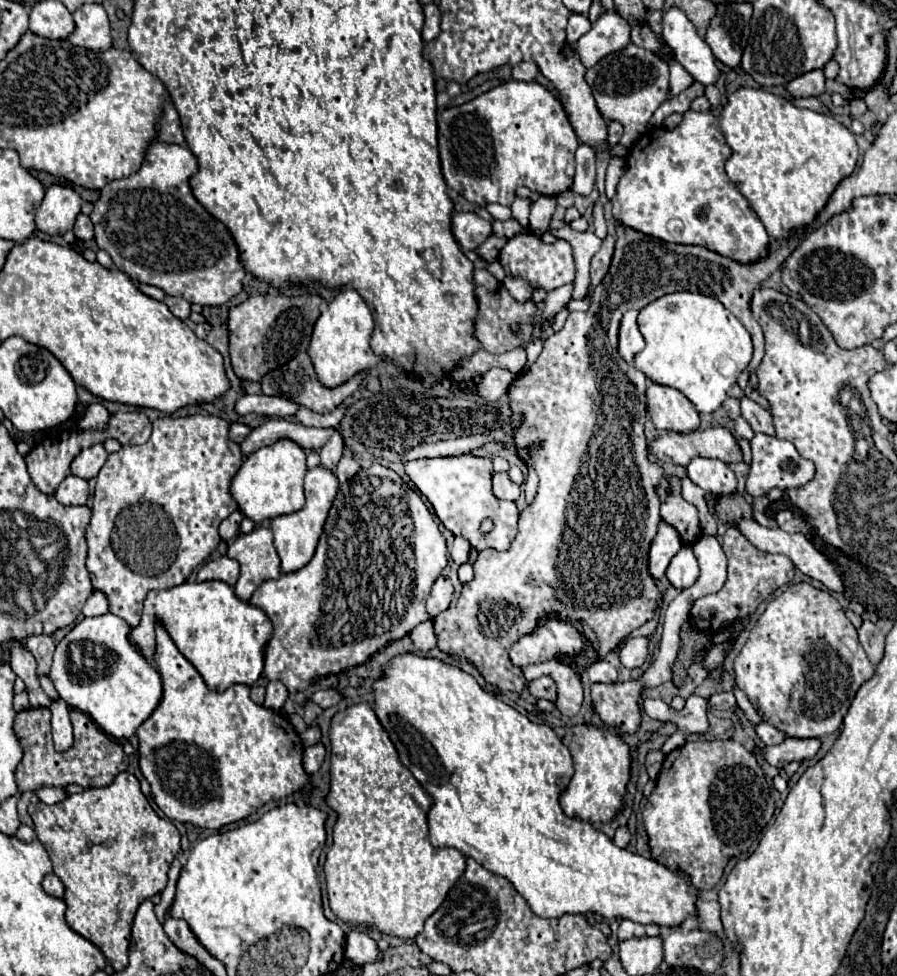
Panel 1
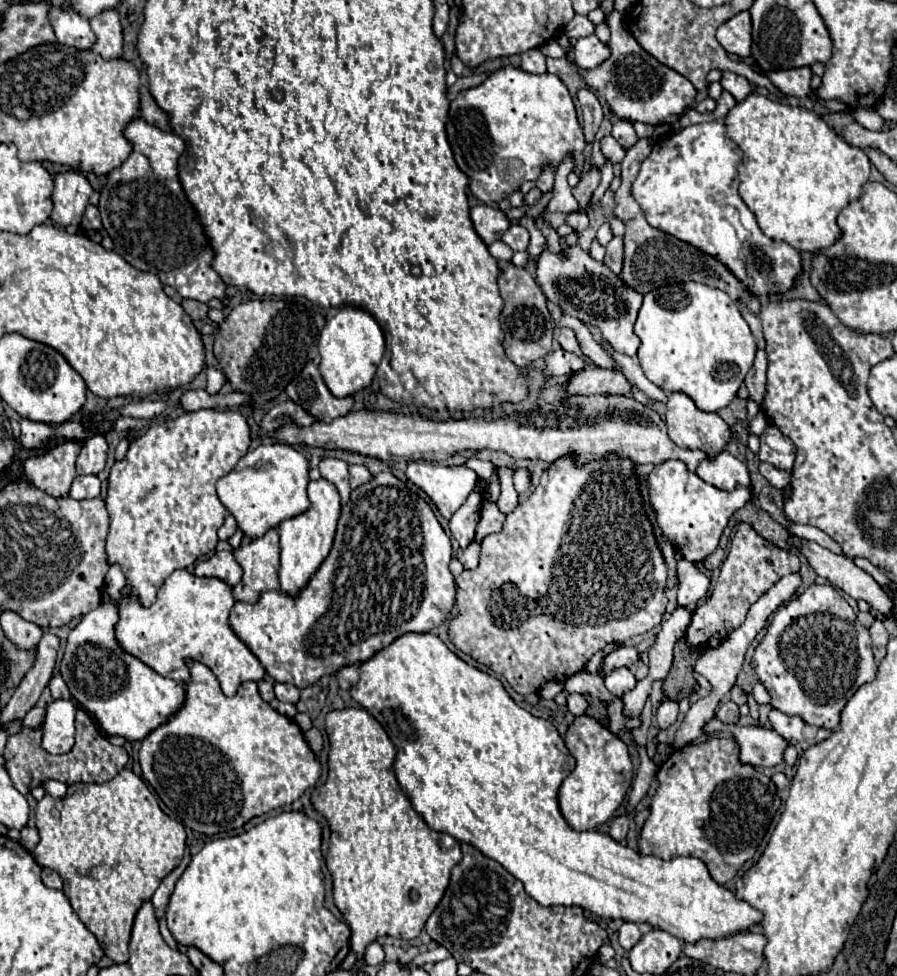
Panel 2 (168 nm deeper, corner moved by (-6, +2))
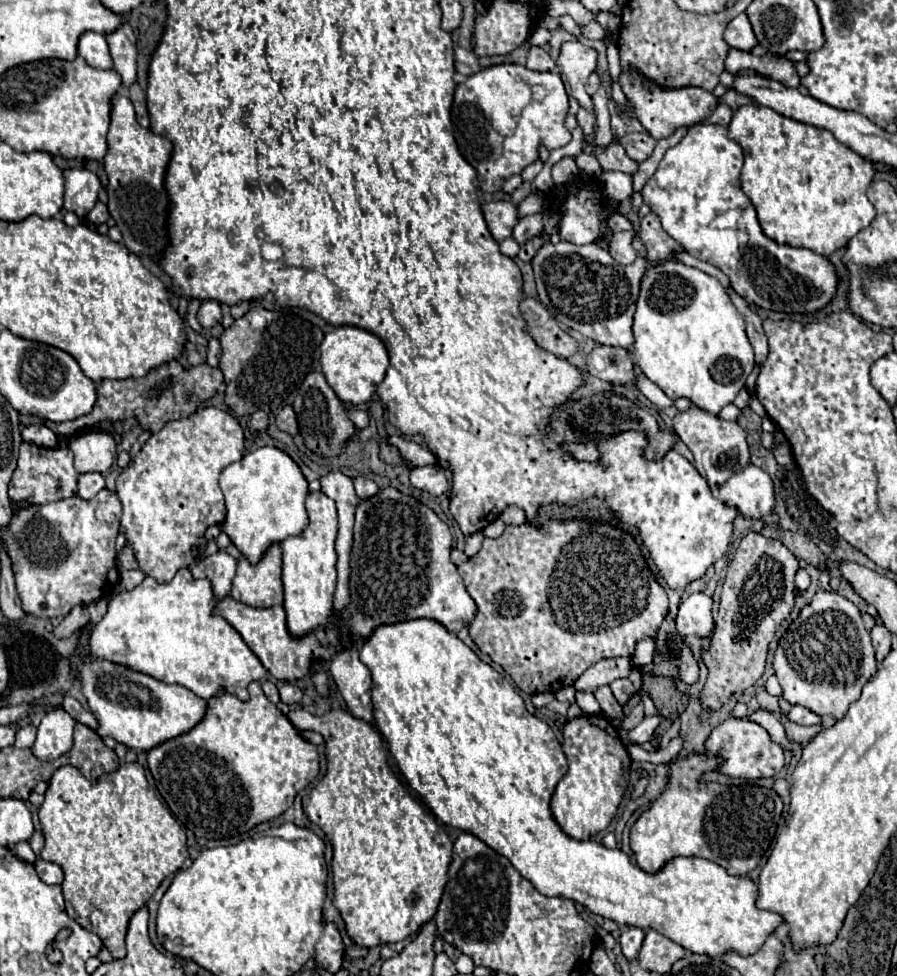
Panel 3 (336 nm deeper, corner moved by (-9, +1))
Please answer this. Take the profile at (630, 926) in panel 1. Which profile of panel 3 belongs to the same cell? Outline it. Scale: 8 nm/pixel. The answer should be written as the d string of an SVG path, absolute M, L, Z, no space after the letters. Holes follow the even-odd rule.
M626 928L620 936L620 948L622 948L622 954L626 960L634 960L638 956L638 950L642 946L642 940L644 940L644 932L640 928Z

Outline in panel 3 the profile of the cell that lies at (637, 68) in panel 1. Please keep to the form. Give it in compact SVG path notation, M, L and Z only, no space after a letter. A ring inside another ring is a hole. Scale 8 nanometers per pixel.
M636 72L620 74L620 84L622 84L622 90L624 90L626 98L636 108L636 118L646 128L646 132L652 134L652 138L656 138L656 140L672 136L682 126L688 128L688 126L694 126L698 122L704 122L712 114L710 106L714 104L714 108L716 108L716 104L718 104L718 98L712 92L704 90L704 88L664 90L664 88L656 86L654 82L648 82L648 78L644 78L644 76L636 74Z

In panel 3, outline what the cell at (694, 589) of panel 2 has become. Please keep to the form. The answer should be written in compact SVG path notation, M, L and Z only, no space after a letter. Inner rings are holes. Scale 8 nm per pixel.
M704 592L690 594L682 604L676 618L676 632L694 638L712 638L712 598Z

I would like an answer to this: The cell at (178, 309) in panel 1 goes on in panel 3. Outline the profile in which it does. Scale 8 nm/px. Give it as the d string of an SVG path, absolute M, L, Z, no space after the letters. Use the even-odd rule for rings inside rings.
M202 302L200 308L198 308L198 314L196 314L198 322L202 324L202 328L214 328L222 322L222 308L218 302Z

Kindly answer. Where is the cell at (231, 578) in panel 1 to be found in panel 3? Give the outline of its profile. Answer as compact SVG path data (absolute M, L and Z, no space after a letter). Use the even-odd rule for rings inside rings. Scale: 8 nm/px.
M220 550L212 556L204 556L200 558L194 566L192 566L192 576L194 578L206 578L212 582L212 590L214 590L214 598L222 600L230 594L232 588L232 578L236 574L236 566L238 560L234 556L230 556L228 552Z

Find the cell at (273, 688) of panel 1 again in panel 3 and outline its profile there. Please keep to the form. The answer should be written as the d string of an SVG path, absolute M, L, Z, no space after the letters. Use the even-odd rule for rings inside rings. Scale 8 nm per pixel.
M280 684L280 700L284 704L298 704L302 700L302 690L292 684Z

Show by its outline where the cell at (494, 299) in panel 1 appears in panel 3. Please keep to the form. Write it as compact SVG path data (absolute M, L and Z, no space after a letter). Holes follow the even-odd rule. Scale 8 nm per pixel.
M526 296L520 306L522 306L522 316L528 320L526 330L530 330L538 346L562 358L570 358L578 352L576 340L558 326L558 322L538 300Z

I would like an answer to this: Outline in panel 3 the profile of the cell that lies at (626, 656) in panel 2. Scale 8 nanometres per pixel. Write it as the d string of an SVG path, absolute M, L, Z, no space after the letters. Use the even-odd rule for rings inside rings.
M614 658L614 660L600 660L594 666L590 666L576 682L576 690L584 692L596 692L596 688L604 684L612 684L618 678L628 678L632 670L632 660L630 658Z

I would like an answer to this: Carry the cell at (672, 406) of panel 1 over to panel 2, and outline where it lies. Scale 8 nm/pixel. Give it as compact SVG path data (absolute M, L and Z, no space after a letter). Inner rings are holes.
M679 391L669 393L669 399L665 403L665 423L667 423L667 429L669 429L669 437L677 445L689 447L689 449L701 449L709 457L717 455L731 437L727 423L717 413L707 413L707 411L697 409L693 399L689 395L685 395L685 393L679 393Z

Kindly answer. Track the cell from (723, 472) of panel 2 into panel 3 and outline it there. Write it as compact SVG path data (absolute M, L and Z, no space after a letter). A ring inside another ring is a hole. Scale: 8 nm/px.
M750 464L718 488L718 498L736 508L744 518L754 520L774 510L774 484L768 472Z

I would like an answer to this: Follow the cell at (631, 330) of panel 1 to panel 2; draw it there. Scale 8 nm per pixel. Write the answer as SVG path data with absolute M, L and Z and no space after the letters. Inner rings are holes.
M553 227L547 233L547 249L537 261L537 283L541 285L547 299L553 303L557 301L563 311L569 311L581 321L589 319L591 323L595 323L601 329L603 339L607 339L619 353L625 353L629 357L637 355L641 341L635 335L633 325L641 309L643 297L633 289L625 289L625 285L621 285L621 279L609 273L603 263L593 261L589 253L581 251L579 247L565 249L559 243L559 235ZM561 251L565 251L563 257L559 255Z

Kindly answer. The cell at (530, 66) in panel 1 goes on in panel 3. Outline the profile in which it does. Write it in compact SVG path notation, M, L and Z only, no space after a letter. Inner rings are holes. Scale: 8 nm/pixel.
M532 46L528 52L528 62L526 66L530 70L538 70L538 72L554 72L556 70L556 62L550 58L548 52L544 52L538 46Z

